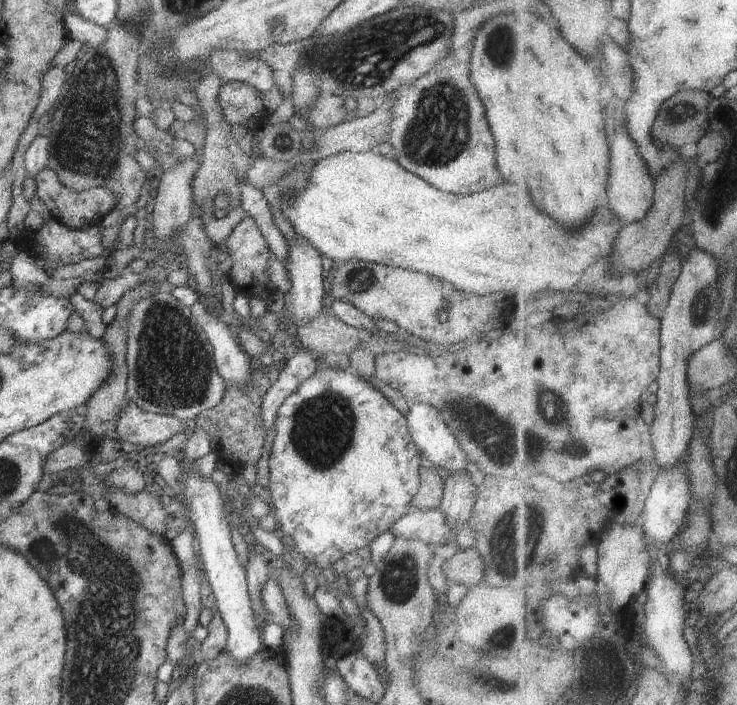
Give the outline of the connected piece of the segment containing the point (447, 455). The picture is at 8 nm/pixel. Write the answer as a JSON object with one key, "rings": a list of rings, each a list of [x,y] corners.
{"rings":[[[410,402],[406,418],[413,441],[433,462],[434,468],[442,466],[449,473],[467,472],[467,454],[438,410],[431,404]]]}

